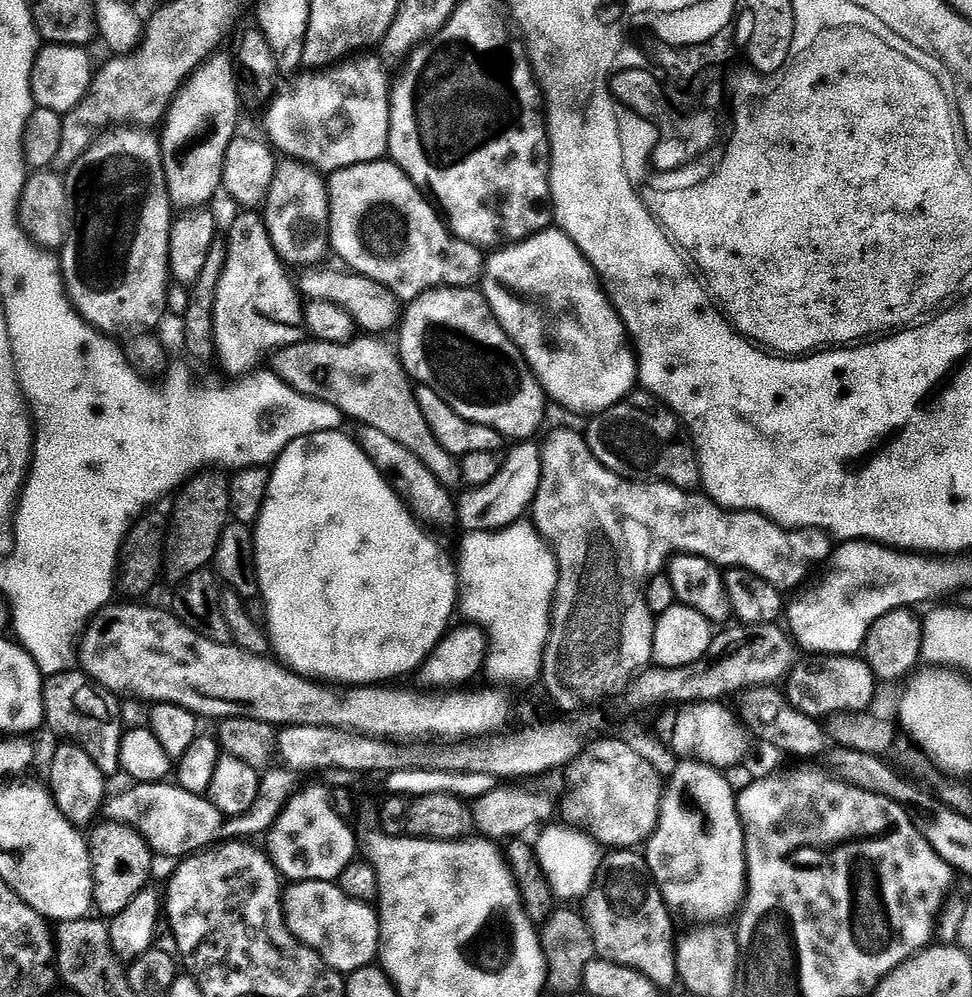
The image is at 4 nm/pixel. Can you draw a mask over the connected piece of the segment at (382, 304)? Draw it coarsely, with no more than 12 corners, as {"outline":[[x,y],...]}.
{"outline":[[307,267],[309,301],[342,306],[366,334],[399,325],[391,290],[356,273]]}

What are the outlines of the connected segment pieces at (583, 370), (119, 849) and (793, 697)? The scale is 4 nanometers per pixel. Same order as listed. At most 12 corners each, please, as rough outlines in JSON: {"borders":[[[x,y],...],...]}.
{"borders":[[[564,232],[493,251],[482,291],[549,401],[600,412],[638,360]],[[104,822],[87,845],[101,917],[149,887],[154,853],[137,829]],[[859,655],[817,656],[786,679],[787,703],[823,721],[863,712],[876,675]]]}

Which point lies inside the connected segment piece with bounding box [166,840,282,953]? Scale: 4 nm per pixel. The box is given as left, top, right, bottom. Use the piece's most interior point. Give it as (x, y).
(194, 886)

